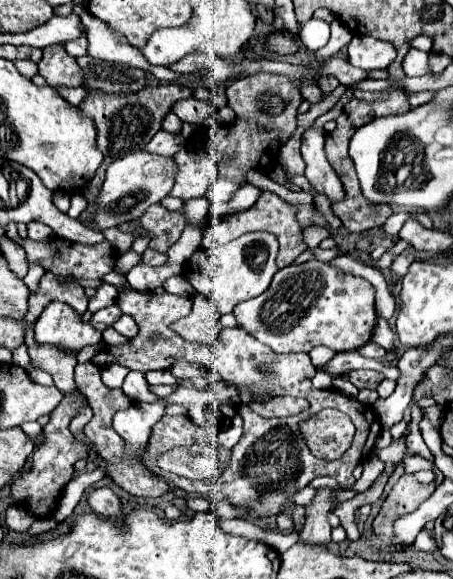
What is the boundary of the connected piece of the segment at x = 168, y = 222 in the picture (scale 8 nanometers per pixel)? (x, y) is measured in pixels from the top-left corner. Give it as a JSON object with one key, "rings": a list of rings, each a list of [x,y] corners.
{"rings":[[[155,203],[145,211],[143,217],[119,225],[119,231],[131,233],[133,237],[149,237],[149,249],[167,253],[169,247],[181,237],[185,225],[187,223],[179,211],[167,211],[165,207]]]}

